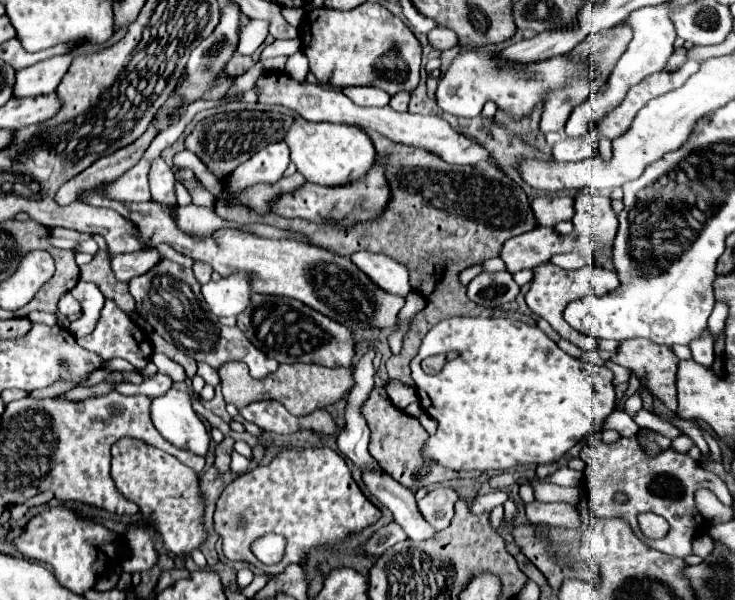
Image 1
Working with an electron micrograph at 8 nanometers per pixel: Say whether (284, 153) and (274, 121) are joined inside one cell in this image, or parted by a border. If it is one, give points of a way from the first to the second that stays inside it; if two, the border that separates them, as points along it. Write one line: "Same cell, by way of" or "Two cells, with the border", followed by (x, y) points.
Two cells, with the border (224, 178), (228, 177), (246, 160), (252, 158), (258, 150), (262, 150), (262, 148), (275, 141), (284, 141)

